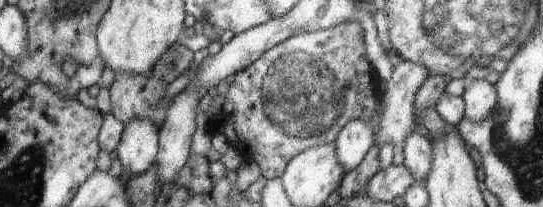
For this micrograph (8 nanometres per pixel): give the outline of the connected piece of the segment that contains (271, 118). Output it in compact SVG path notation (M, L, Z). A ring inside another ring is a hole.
M343 22L343 24L335 26L335 28L301 32L297 35L293 35L291 38L281 42L281 44L261 54L257 60L253 61L247 68L241 70L241 72L234 74L227 95L223 97L224 102L221 112L225 114L223 120L225 129L222 134L227 139L229 146L237 151L242 160L247 161L251 159L253 162L259 164L262 176L267 180L283 176L282 172L294 156L305 152L305 150L309 148L313 148L313 146L321 146L321 144L335 142L337 135L341 132L341 128L349 123L349 120L357 118L357 120L365 120L365 122L369 123L369 120L373 118L373 114L375 114L377 108L379 108L379 97L375 88L371 90L371 94L363 94L361 88L359 88L357 70L370 70L371 84L375 84L374 67L367 60L366 46L364 45L364 30L361 28L359 22Z

